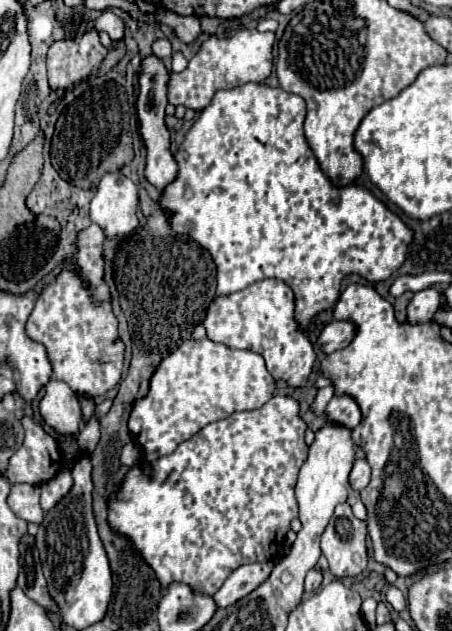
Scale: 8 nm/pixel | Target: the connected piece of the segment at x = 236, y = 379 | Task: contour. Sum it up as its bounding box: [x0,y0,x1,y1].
[129,339,275,461]

